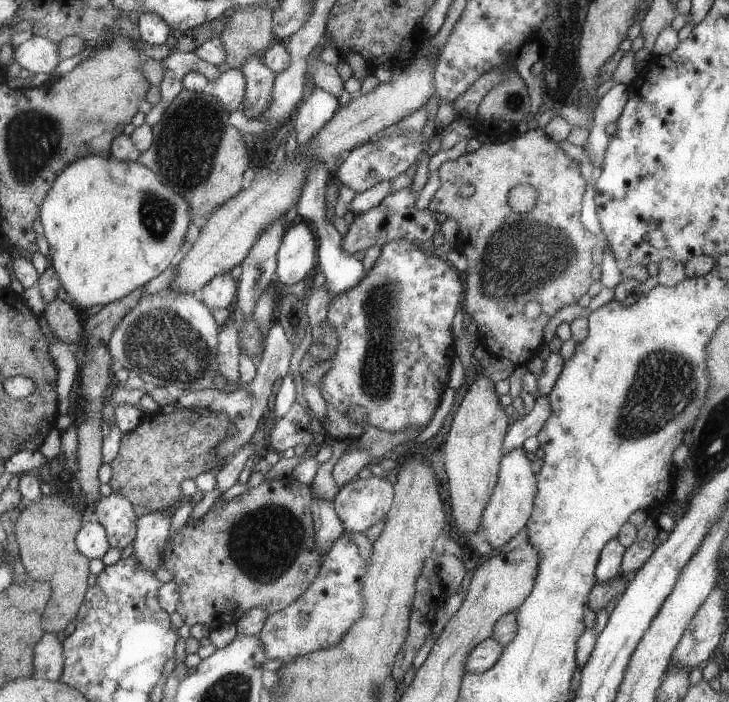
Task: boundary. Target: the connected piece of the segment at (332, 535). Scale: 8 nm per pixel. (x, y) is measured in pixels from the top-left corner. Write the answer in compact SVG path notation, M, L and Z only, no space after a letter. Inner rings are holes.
M315 497L310 504L310 511L313 513L316 549L320 555L325 556L331 544L344 532L342 521L335 512L332 500Z

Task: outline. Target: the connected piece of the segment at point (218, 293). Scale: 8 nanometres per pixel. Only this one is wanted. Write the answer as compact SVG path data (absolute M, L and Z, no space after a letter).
M230 270L213 276L209 283L204 284L198 293L208 309L231 308L236 296L236 280L230 275Z

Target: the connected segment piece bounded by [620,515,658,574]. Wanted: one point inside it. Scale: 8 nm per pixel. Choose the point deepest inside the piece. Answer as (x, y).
(638, 552)

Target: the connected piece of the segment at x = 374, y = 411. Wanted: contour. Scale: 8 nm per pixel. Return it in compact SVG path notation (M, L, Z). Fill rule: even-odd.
M401 239L386 242L363 278L330 298L326 320L338 336L338 345L329 370L318 386L326 402L325 436L355 442L363 434L366 424L395 433L410 426L423 426L431 420L445 389L449 366L456 356L451 318L463 291L457 272L453 276L453 268L442 256L437 253L427 256L420 245ZM351 404L365 410L363 425L354 424L346 418L345 411Z

